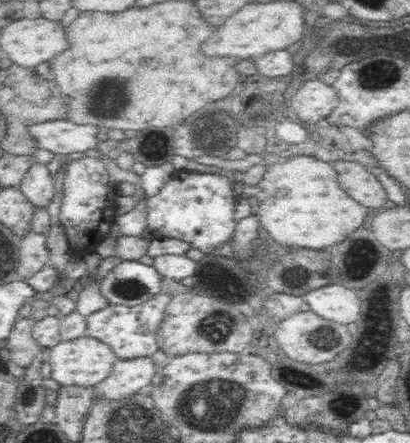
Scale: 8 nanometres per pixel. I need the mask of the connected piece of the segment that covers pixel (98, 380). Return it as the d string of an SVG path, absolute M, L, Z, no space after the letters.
M87 335L78 339L62 339L58 345L50 349L51 377L61 386L95 387L106 381L113 371L113 365L119 361L109 345Z

